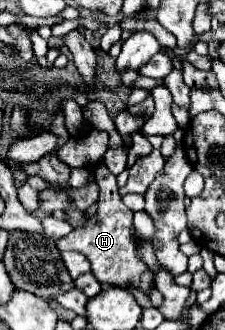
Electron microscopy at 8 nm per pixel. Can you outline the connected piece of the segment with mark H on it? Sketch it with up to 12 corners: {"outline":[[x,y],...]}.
{"outline":[[95,169],[97,213],[59,239],[101,283],[147,293],[153,273],[135,255],[133,211],[115,175]]}

